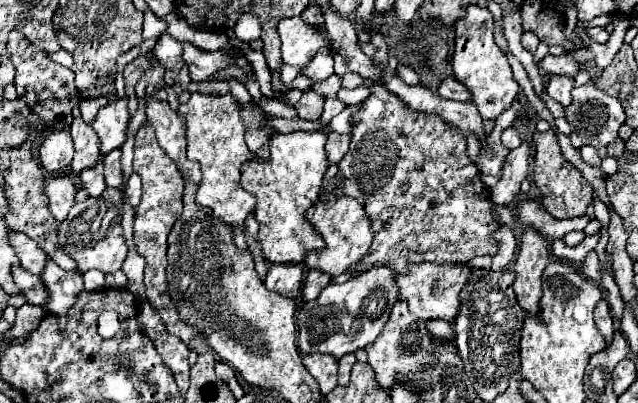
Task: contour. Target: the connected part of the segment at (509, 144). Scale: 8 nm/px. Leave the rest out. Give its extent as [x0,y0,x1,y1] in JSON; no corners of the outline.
[502,128,522,148]

